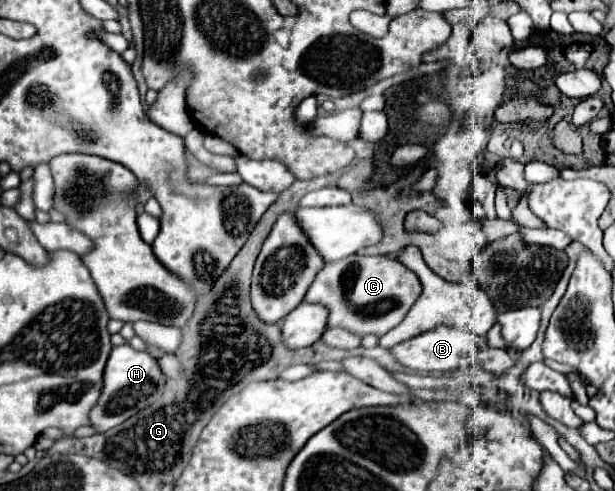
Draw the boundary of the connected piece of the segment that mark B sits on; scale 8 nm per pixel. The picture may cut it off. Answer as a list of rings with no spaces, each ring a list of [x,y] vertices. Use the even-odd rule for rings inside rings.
[[[436,326],[416,338],[410,338],[398,346],[392,348],[392,354],[394,358],[406,366],[406,368],[412,368],[416,372],[446,372],[446,370],[456,370],[460,368],[462,360],[468,358],[470,364],[476,364],[480,366],[482,370],[486,372],[494,372],[494,374],[500,374],[500,372],[506,372],[510,366],[516,364],[514,358],[510,358],[504,350],[494,350],[486,344],[486,336],[478,336],[474,332],[466,332],[466,330],[456,330],[452,326]]]

